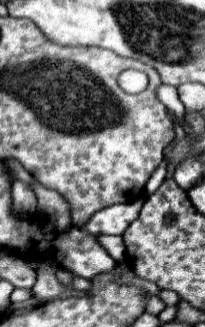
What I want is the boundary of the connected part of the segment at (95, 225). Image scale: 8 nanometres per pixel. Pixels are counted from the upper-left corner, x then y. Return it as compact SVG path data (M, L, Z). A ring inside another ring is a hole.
M136 200L132 204L116 204L116 206L108 206L104 210L98 210L96 214L90 216L90 220L86 224L82 224L80 230L88 232L88 234L122 234L132 220L136 220L140 208L142 208L144 200Z

